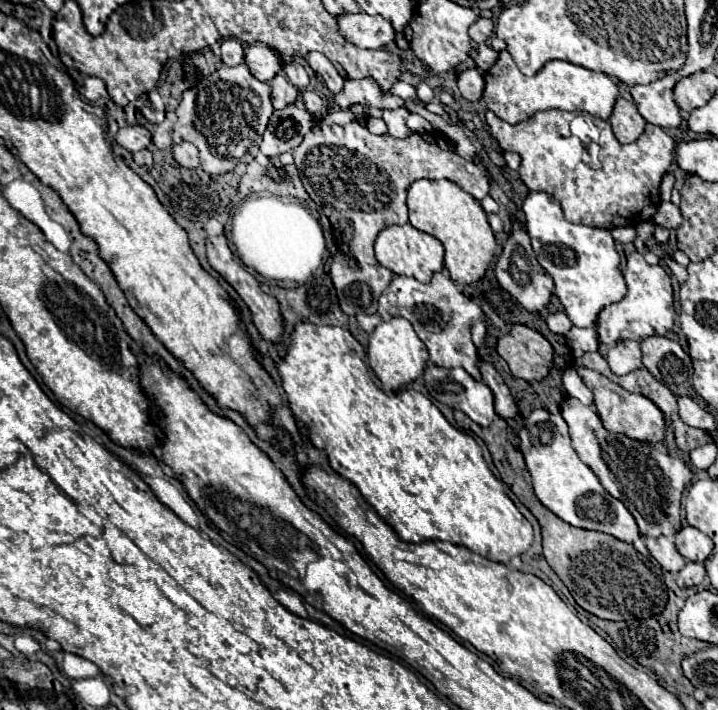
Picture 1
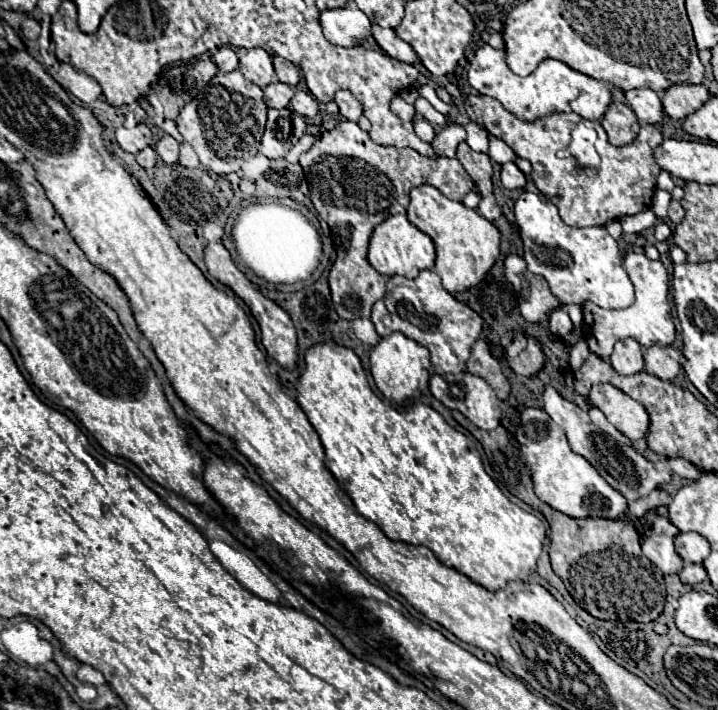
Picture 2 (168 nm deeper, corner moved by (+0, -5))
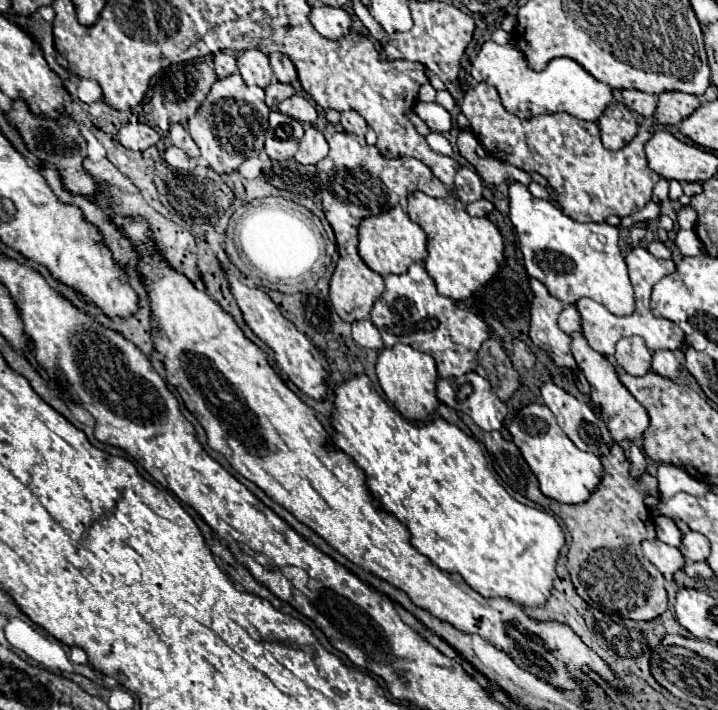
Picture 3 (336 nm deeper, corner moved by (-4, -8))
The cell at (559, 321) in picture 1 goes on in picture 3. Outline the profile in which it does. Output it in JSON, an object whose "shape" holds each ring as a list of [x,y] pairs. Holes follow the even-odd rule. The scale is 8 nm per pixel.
{"shape":[[[570,304],[570,306],[566,306],[562,310],[562,314],[558,318],[558,326],[566,334],[572,334],[572,332],[580,330],[580,314],[578,314],[578,310],[576,310],[574,304]]]}

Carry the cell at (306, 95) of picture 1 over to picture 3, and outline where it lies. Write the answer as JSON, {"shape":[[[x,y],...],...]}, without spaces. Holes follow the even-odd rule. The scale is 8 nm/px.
{"shape":[[[292,96],[292,98],[286,98],[278,104],[278,110],[294,120],[300,120],[300,122],[314,122],[316,120],[316,110],[314,106],[302,98],[302,96]]]}

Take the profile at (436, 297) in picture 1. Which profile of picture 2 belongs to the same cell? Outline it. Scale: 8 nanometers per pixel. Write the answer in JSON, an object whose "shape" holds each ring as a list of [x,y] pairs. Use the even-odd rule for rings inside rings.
{"shape":[[[420,271],[416,279],[392,275],[386,287],[386,295],[372,307],[372,323],[378,335],[386,337],[390,331],[400,331],[430,351],[434,373],[462,373],[470,357],[470,347],[482,333],[482,317],[454,299],[434,271]]]}

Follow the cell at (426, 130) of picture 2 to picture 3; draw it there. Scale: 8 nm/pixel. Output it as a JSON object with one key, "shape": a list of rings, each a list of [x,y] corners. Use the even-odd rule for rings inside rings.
{"shape":[[[430,132],[430,134],[426,136],[426,142],[428,142],[430,148],[432,148],[434,152],[438,152],[438,154],[444,154],[444,156],[452,156],[452,154],[454,154],[450,142],[448,142],[442,134],[438,134],[438,132]]]}

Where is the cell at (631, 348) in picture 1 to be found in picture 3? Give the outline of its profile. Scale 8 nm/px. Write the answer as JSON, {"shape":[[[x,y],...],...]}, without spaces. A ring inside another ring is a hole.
{"shape":[[[640,336],[622,338],[616,344],[616,362],[632,376],[644,376],[650,372],[652,352]]]}

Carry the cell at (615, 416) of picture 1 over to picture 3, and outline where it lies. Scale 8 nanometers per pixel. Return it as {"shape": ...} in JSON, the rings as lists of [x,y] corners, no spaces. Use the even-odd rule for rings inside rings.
{"shape":[[[576,332],[576,334],[572,334],[570,338],[572,338],[572,344],[570,344],[570,346],[572,346],[572,354],[574,354],[574,358],[576,358],[576,364],[578,364],[578,368],[584,372],[586,380],[588,380],[590,386],[592,386],[592,394],[590,394],[590,396],[592,396],[592,402],[596,402],[596,404],[600,406],[602,420],[606,422],[612,438],[614,438],[616,442],[622,442],[622,440],[632,440],[632,442],[636,442],[636,440],[642,440],[642,434],[644,434],[644,430],[646,430],[648,424],[650,424],[650,418],[648,418],[644,406],[642,406],[642,404],[626,390],[626,386],[618,380],[618,374],[616,374],[614,366],[612,366],[600,352],[592,350],[592,348],[588,346],[588,342],[584,342],[584,334]]]}

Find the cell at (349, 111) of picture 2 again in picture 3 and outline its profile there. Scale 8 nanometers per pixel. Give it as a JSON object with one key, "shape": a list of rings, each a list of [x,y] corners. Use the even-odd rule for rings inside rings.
{"shape":[[[348,110],[348,112],[342,112],[342,120],[340,120],[344,132],[350,132],[350,134],[356,134],[356,136],[364,136],[368,126],[366,126],[366,120],[356,114],[354,110]]]}

